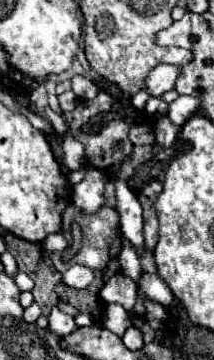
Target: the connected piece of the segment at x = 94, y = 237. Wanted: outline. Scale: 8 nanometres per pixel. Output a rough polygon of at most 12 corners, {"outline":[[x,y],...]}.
{"outline":[[103,206],[77,214],[83,246],[71,264],[101,272],[119,214]]}

